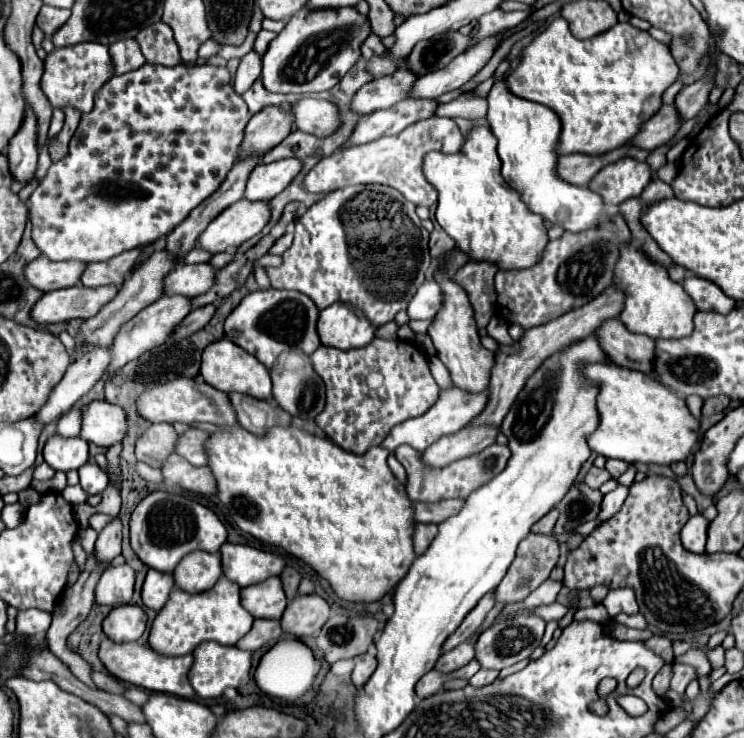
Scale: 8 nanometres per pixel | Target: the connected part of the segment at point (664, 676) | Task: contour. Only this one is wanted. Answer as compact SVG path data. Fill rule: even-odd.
M666 663L666 665L658 671L658 675L652 679L652 687L654 687L654 691L656 691L660 697L664 697L666 691L668 691L668 685L670 685L670 669L672 669L672 665Z

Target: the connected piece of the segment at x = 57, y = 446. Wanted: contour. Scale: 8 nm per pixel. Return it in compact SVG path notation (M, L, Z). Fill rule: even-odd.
M50 437L44 445L44 461L56 471L80 469L88 461L88 443L84 439Z

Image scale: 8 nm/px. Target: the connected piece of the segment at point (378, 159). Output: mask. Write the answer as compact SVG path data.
M446 117L422 119L422 121L406 127L398 135L382 137L378 141L334 151L332 155L324 157L308 171L302 185L308 193L324 195L324 193L342 189L346 185L380 183L380 185L390 185L390 187L398 189L414 205L432 207L436 203L438 193L422 175L422 157L432 149L438 149L446 154L456 153L462 148L462 143L464 143L464 135L460 133L458 125L452 119L446 119Z

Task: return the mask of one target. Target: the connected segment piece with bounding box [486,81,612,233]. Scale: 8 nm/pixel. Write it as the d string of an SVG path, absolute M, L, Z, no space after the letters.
M504 81L492 85L486 101L488 123L494 137L498 139L502 177L520 193L520 199L532 213L542 215L546 221L562 227L568 233L582 233L612 219L604 209L604 199L598 193L590 191L588 187L574 187L560 179L560 175L556 173L560 119L552 109L512 95Z

